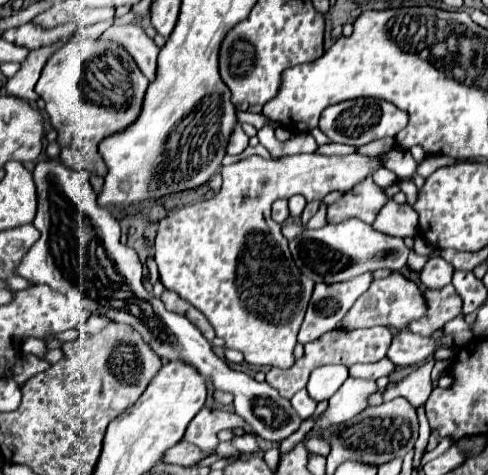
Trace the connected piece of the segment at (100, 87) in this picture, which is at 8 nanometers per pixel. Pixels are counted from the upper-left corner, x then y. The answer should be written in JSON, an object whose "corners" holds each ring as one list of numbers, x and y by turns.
{"corners":[[72,36,60,46,44,64,34,92,46,102,44,112,58,132,62,164,70,170,86,170,104,178,106,164,98,154,98,144,136,122,148,84,134,58,122,46,106,46,98,38,82,36]]}

